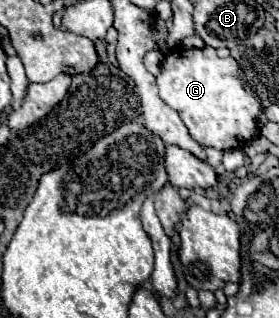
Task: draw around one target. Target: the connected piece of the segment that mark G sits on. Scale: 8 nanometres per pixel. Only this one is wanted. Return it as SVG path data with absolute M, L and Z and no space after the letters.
M211 46L201 50L175 48L167 54L169 56L165 56L157 76L159 96L179 112L189 134L193 134L203 146L217 150L245 146L259 132L257 112L261 104L253 94L245 92L235 58L219 58Z

